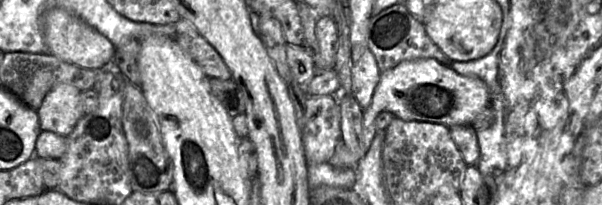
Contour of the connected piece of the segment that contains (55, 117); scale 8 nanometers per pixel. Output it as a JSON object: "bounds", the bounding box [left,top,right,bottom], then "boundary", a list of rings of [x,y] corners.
{"bounds":[36,84,84,136],"boundary":[[[59,84],[51,89],[36,111],[41,130],[68,136],[84,114],[80,92],[69,84]]]}

